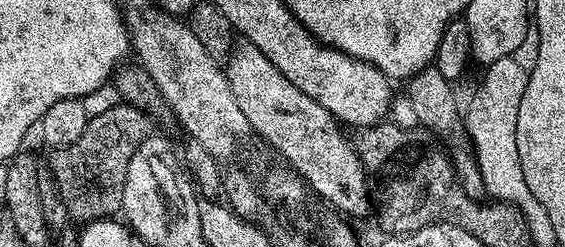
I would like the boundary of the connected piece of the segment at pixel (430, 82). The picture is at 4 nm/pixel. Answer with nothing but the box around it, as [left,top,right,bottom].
[407,65,486,198]

